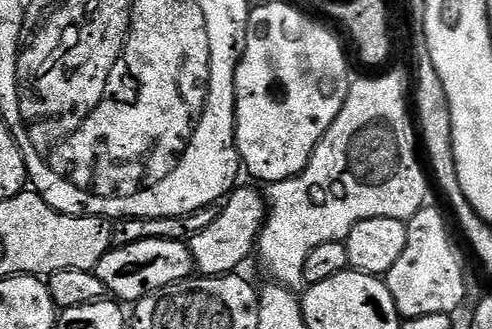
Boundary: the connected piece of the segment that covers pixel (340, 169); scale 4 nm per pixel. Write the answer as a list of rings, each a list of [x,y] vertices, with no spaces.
[[[392,71],[389,75],[380,75],[377,79],[360,79],[351,84],[348,89],[348,96],[342,105],[342,109],[338,113],[338,117],[334,121],[334,125],[330,125],[330,129],[322,137],[322,141],[314,149],[314,153],[310,157],[307,169],[301,175],[295,175],[292,179],[287,179],[281,183],[271,184],[266,191],[266,202],[268,204],[268,218],[264,220],[264,228],[260,230],[258,240],[258,259],[264,262],[266,270],[272,274],[271,278],[279,283],[281,287],[288,287],[291,291],[300,293],[305,290],[304,274],[302,273],[302,265],[306,265],[306,257],[310,257],[310,249],[314,249],[318,245],[326,245],[330,241],[345,242],[350,233],[350,229],[354,225],[358,225],[358,221],[366,221],[370,217],[390,217],[391,219],[403,219],[405,221],[412,219],[426,205],[424,199],[428,195],[428,183],[430,187],[430,179],[426,174],[425,164],[422,162],[421,156],[418,154],[418,131],[414,126],[413,116],[410,114],[410,95],[404,92],[404,75],[400,71]]]

